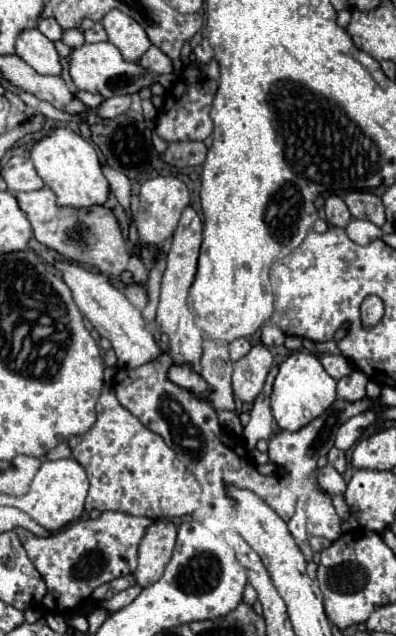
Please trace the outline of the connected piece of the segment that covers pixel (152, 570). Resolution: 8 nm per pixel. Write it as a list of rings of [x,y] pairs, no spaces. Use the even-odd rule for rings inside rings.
[[[161,519],[147,529],[139,545],[139,565],[137,571],[133,573],[137,585],[149,587],[161,579],[161,573],[173,553],[175,537],[177,537],[177,527],[167,519]]]

